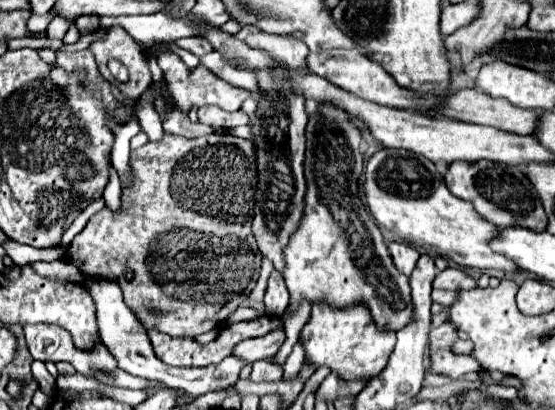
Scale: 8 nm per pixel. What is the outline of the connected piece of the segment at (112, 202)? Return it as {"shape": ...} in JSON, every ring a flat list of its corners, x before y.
{"shape":[[112,169,112,171,110,171,110,181,108,181,106,189,104,189,104,203,106,203,106,207,108,207,110,211,114,211,114,213,118,213,118,211,122,209,122,201,120,201,120,195,122,195,120,179,118,179,116,171]]}

